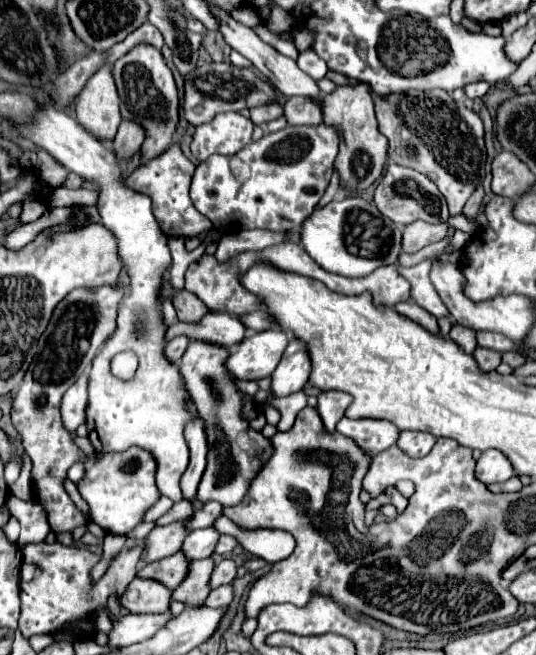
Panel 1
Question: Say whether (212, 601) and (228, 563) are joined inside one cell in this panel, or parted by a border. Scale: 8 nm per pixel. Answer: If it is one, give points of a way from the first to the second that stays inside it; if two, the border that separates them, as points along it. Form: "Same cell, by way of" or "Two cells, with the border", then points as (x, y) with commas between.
Two cells, with the border (211, 589), (218, 588), (218, 586), (231, 584)

